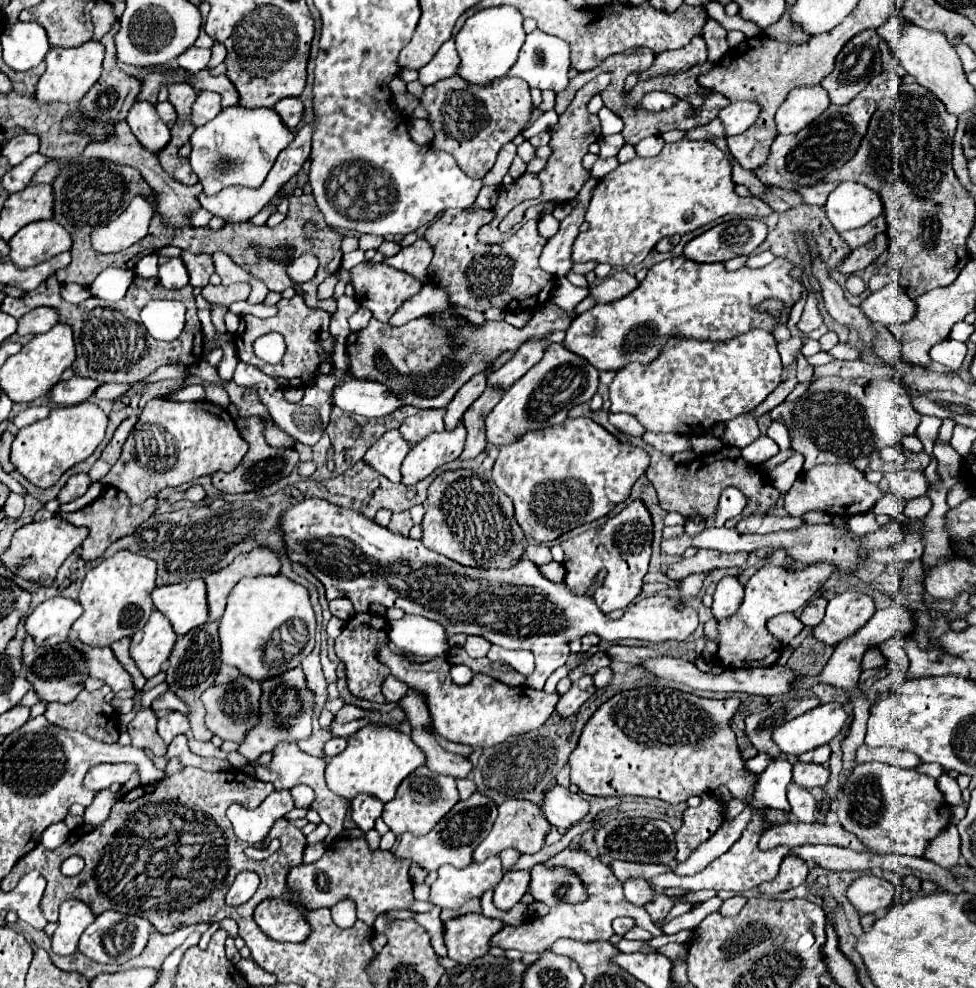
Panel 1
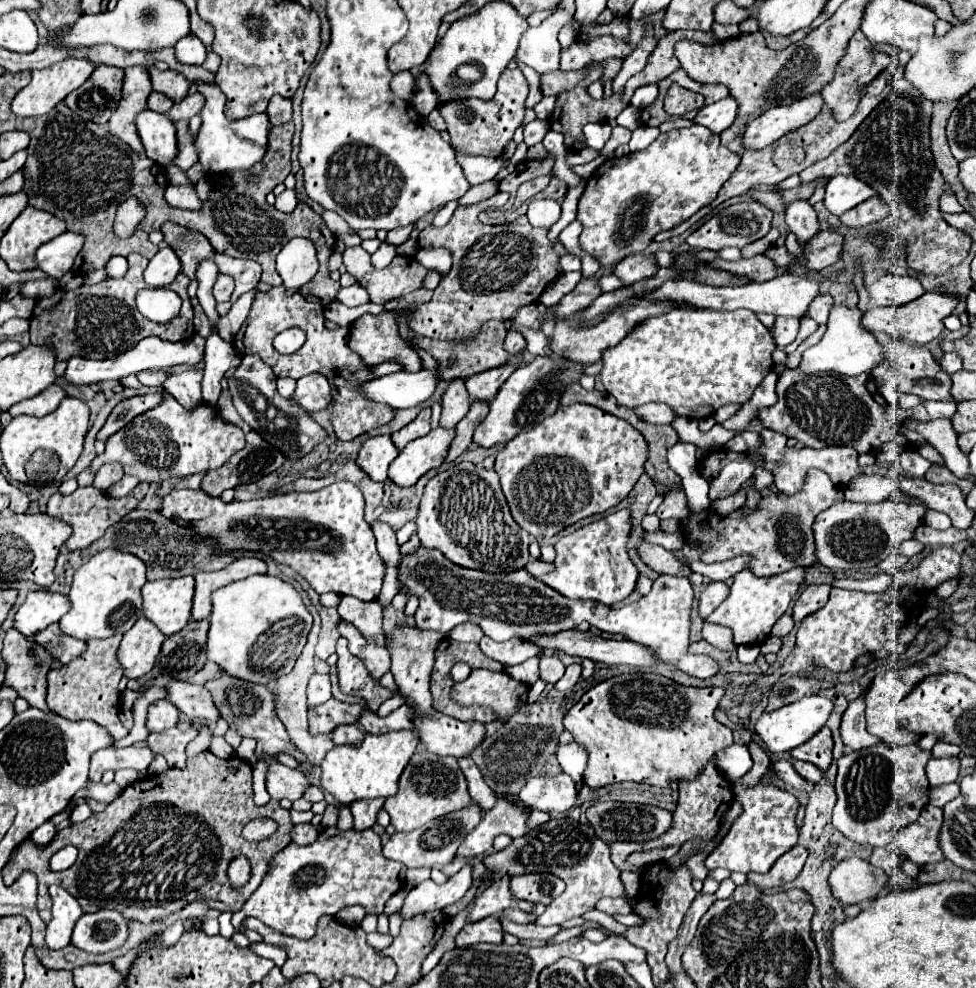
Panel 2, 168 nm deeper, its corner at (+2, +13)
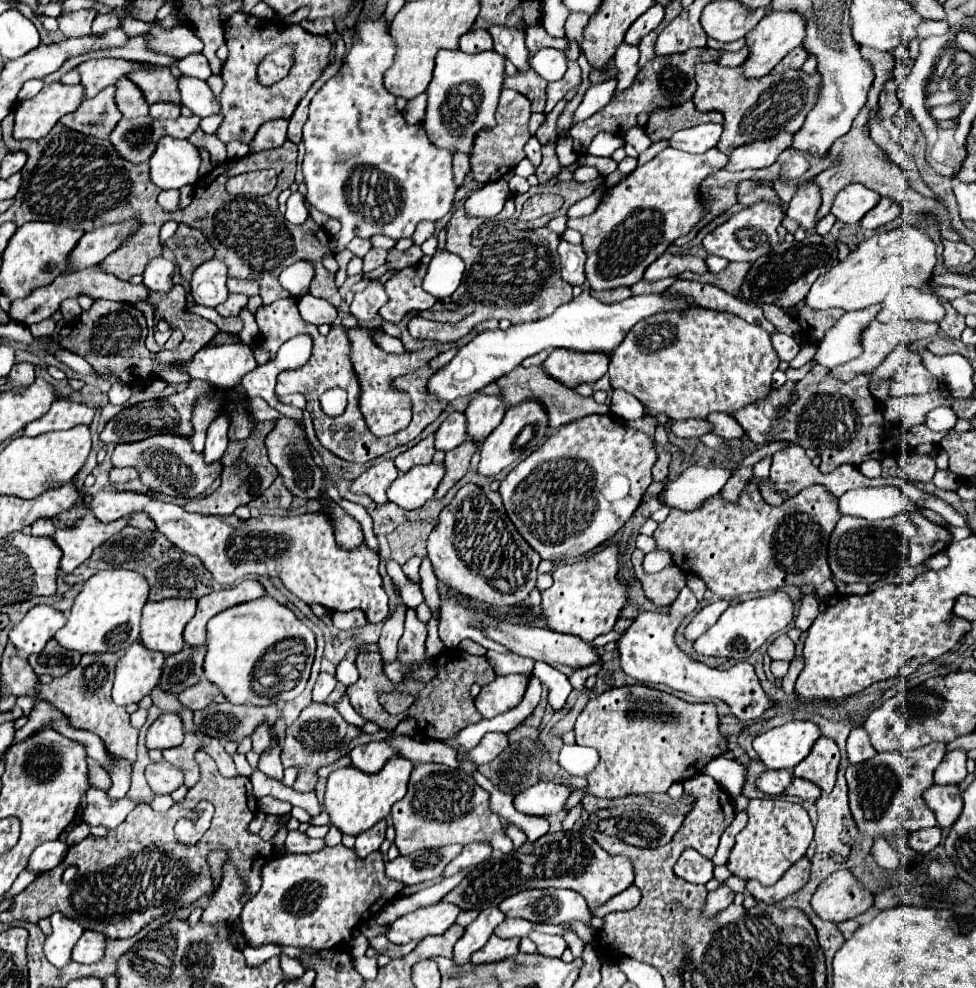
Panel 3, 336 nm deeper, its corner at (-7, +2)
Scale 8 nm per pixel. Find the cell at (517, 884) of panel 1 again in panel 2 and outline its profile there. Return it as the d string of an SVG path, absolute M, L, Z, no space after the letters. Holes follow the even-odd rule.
M510 877L496 879L482 895L476 897L474 909L468 917L468 921L478 921L484 917L498 917L506 907L510 907L514 901L514 895L510 895Z

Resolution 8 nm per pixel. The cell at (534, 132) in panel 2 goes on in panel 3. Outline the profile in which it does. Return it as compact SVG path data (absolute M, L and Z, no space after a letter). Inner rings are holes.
M535 136L525 144L525 158L529 158L533 162L533 166L539 166L539 162L541 162L541 144Z

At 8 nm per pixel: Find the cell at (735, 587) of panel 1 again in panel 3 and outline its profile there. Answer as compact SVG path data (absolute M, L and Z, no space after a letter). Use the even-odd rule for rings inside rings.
M717 600L717 602L711 602L711 604L703 606L703 608L695 614L695 618L685 626L683 638L689 640L689 642L697 640L709 626L713 626L713 624L717 622L717 618L723 614L723 610L725 610L727 606L729 606L729 602L725 602L725 600Z

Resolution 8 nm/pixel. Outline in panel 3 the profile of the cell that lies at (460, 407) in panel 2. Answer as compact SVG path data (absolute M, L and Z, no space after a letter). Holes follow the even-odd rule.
M451 412L447 416L447 420L439 426L439 430L435 432L435 450L447 452L453 450L455 446L463 444L467 440L465 434L465 414L461 412Z

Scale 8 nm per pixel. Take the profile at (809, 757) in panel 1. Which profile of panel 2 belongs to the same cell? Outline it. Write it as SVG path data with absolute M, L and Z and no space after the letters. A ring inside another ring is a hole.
M822 727L822 731L818 731L814 735L814 739L810 739L810 743L804 743L802 747L794 747L790 751L790 755L794 759L814 763L822 771L826 771L830 761L832 761L832 735L830 735L830 729Z

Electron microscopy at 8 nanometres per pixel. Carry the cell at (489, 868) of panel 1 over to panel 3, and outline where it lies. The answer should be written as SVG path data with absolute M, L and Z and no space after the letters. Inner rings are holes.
M437 902L425 908L419 908L411 914L405 914L401 918L397 918L389 930L387 930L387 938L393 944L407 944L411 940L423 940L425 936L439 936L445 934L453 924L455 918L461 910L453 904L447 902Z

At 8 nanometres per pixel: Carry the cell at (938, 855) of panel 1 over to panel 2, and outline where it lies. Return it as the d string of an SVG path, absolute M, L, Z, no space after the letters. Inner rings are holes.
M926 805L922 809L922 815L914 823L898 831L896 845L906 855L906 859L916 863L918 867L944 861L942 849L938 847L938 831L942 827L942 819L942 809Z

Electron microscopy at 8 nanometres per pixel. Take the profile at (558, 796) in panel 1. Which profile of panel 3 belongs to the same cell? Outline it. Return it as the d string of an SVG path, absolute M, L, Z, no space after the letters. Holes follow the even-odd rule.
M537 782L527 790L515 794L513 804L519 812L529 816L549 816L563 810L569 798L569 790L553 782Z

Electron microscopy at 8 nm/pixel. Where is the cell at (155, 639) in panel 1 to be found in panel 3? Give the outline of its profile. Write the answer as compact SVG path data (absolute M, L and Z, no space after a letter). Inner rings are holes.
M135 642L127 654L117 662L113 700L119 706L135 704L147 696L159 682L165 656L151 652Z

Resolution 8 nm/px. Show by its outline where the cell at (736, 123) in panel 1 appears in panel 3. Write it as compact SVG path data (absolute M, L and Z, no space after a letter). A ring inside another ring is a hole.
M701 124L687 130L679 130L669 138L669 146L689 152L689 154L703 154L719 142L723 132L721 124Z

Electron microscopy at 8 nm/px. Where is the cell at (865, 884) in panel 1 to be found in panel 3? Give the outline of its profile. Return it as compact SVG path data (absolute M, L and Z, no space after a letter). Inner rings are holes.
M835 870L827 876L811 898L813 912L829 922L845 922L873 906L873 894L863 890L849 870Z

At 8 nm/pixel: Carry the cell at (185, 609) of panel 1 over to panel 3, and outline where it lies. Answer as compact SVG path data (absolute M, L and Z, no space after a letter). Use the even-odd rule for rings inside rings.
M167 598L161 602L147 602L141 614L139 640L147 650L163 652L165 656L183 650L183 630L195 614L197 600Z

